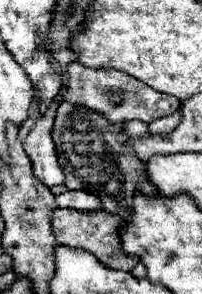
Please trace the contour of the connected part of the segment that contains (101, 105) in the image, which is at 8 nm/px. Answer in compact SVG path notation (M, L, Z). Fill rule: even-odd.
M80 62L70 64L68 68L68 88L64 94L64 100L74 100L74 104L86 104L86 108L94 108L96 112L102 112L110 122L126 122L126 120L142 120L150 124L152 120L164 118L174 114L180 108L180 100L156 92L148 84L142 84L140 80L128 76L120 70L98 70L98 68L86 68Z

